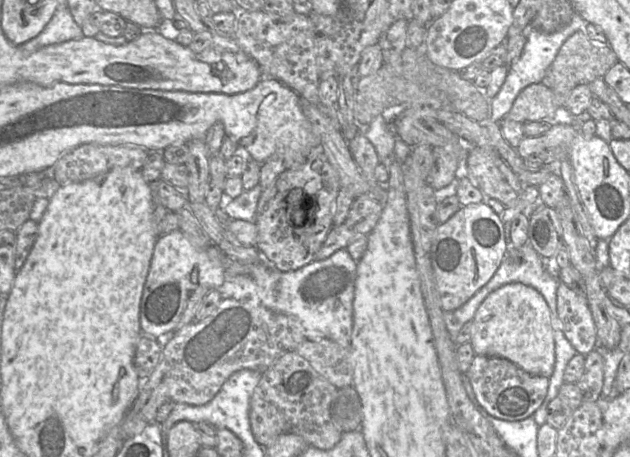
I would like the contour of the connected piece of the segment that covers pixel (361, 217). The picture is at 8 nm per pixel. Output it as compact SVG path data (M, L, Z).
M368 195L356 198L345 221L333 226L316 254L315 260L324 260L339 249L345 249L359 236L367 236L376 226L383 206Z

